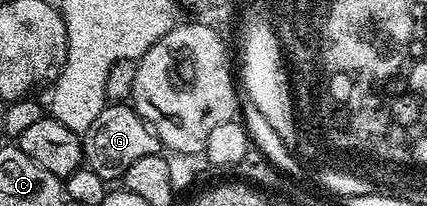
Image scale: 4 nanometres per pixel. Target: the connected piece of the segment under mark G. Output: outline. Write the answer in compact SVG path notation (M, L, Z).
M108 104L100 116L92 120L92 128L81 135L81 140L85 165L108 184L117 183L128 172L128 168L136 164L136 160L157 154L160 150L158 135L130 104Z

